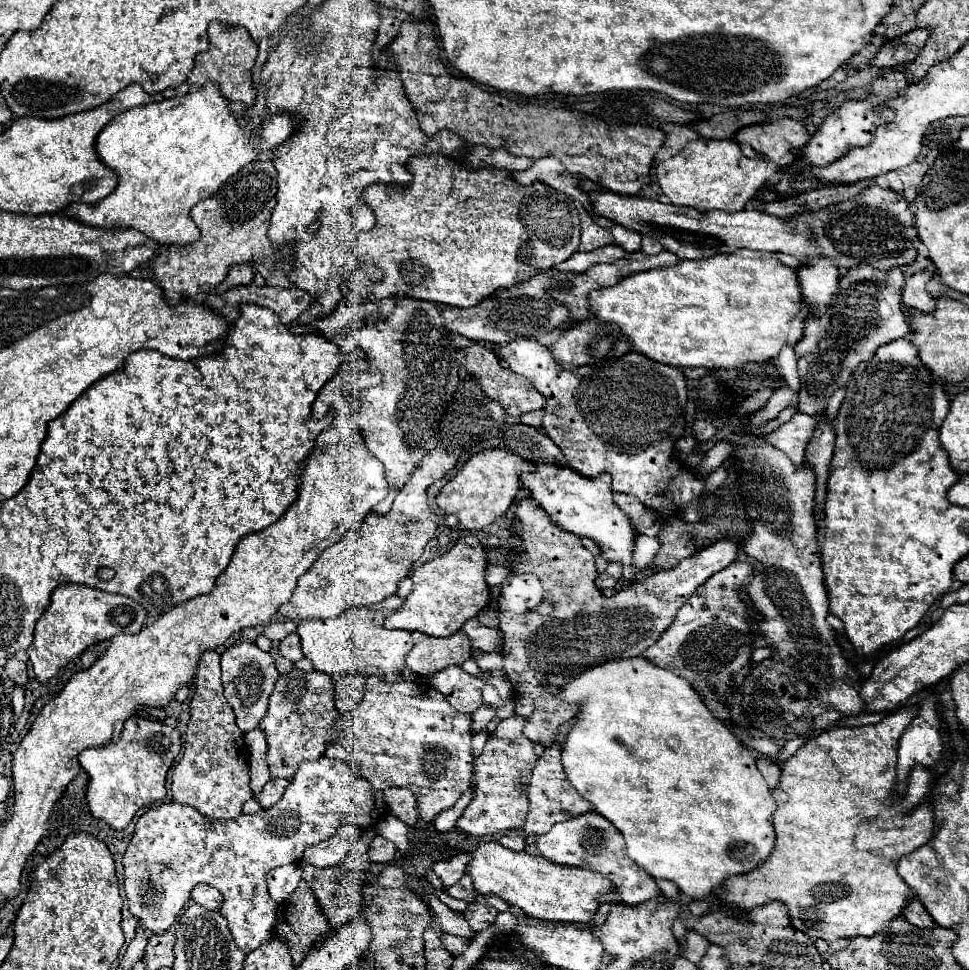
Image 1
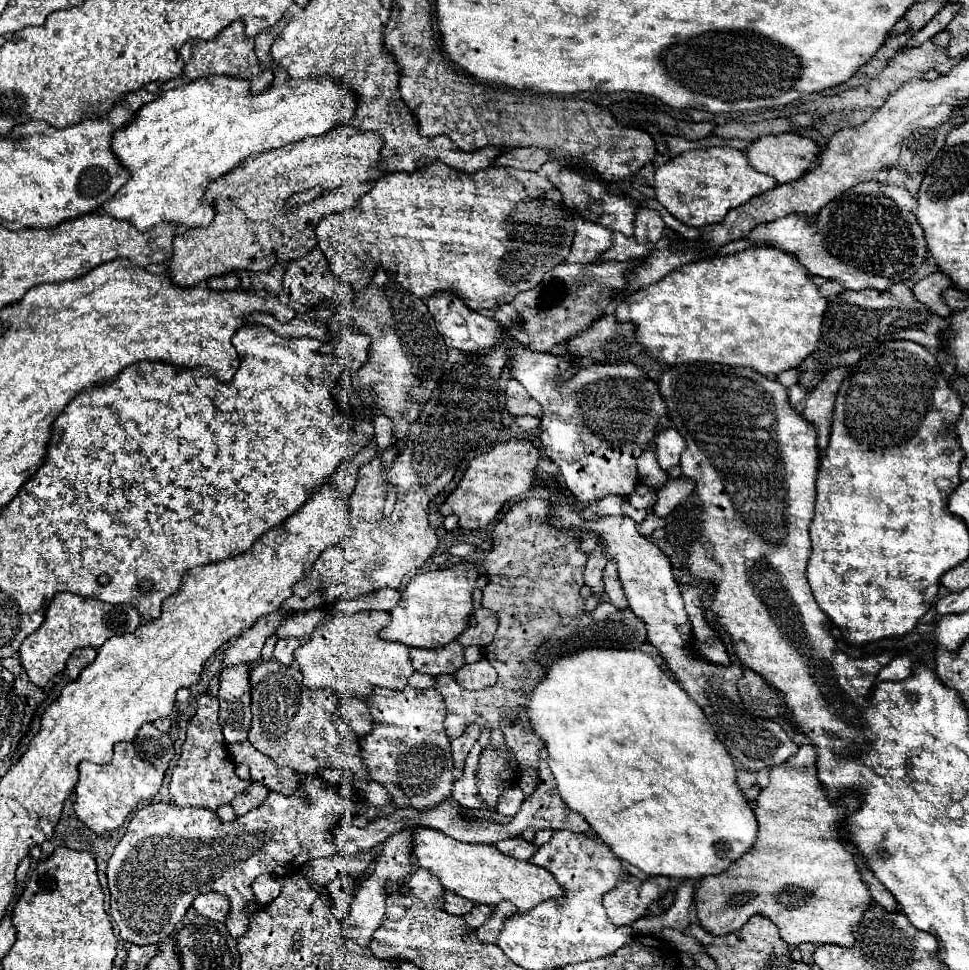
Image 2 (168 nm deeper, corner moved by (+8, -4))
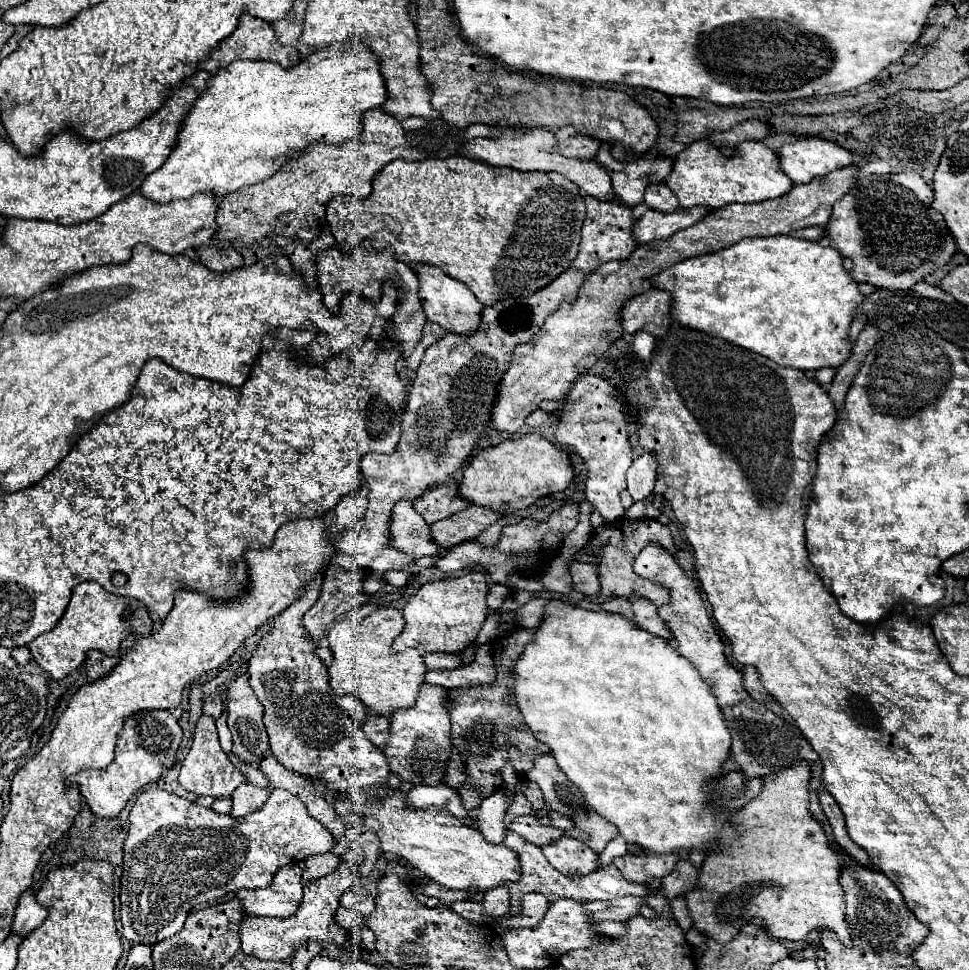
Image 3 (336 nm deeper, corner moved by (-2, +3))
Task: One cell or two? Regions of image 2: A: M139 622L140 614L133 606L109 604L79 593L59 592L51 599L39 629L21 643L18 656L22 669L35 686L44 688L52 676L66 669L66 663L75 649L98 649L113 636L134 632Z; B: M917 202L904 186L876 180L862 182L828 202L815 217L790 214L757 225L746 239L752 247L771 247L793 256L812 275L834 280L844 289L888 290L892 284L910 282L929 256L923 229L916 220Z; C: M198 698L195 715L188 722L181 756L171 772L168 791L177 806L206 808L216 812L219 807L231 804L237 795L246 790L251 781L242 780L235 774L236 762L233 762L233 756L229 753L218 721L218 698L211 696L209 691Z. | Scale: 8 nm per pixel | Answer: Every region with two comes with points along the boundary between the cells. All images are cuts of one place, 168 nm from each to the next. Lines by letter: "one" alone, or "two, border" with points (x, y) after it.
A: one
B: one
C: one

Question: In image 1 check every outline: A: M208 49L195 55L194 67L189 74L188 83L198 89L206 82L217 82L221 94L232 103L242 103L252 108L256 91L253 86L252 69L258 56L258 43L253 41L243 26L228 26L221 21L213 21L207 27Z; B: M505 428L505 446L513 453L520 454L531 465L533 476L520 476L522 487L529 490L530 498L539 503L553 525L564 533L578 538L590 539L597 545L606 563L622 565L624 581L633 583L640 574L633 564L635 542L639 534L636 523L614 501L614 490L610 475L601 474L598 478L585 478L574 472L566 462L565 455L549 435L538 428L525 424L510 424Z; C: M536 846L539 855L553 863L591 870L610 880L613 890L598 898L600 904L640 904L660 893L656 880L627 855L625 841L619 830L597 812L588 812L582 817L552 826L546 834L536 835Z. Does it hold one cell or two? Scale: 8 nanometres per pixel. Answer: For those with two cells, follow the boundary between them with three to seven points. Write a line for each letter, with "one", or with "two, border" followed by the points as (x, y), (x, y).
A: one
B: one
C: one

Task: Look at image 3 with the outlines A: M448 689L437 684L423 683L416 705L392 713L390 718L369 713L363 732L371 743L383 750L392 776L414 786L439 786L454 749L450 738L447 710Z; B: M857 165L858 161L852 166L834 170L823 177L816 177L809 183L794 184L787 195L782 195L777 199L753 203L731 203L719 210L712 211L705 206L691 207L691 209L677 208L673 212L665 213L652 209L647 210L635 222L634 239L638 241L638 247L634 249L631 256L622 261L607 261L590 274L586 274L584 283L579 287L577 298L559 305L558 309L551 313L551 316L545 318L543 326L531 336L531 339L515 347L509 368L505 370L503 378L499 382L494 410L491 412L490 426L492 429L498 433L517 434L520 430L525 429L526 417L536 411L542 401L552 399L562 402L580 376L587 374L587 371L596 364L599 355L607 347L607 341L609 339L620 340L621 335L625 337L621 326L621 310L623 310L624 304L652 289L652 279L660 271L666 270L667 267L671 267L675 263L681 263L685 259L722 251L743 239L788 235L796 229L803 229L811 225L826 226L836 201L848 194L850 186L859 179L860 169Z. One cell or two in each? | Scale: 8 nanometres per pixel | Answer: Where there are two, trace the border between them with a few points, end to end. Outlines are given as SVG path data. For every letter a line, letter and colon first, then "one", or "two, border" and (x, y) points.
A: two, border (390, 718), (389, 735), (383, 750)
B: two, border (711, 211), (693, 224), (680, 228), (665, 238), (638, 244)

